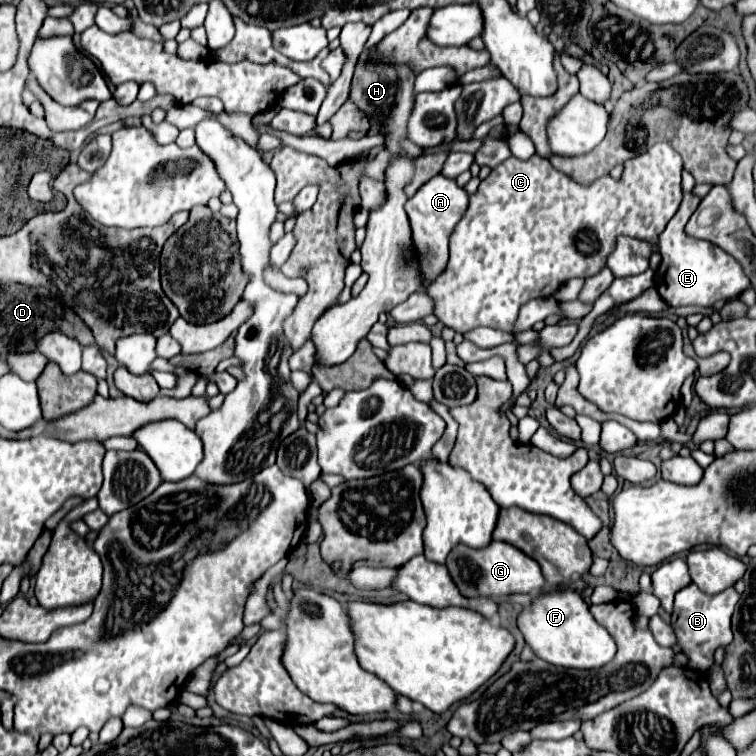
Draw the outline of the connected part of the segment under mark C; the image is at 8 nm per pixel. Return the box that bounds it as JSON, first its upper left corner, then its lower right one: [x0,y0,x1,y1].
[428,143,682,333]

